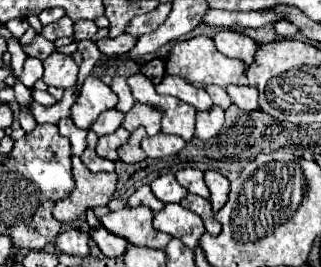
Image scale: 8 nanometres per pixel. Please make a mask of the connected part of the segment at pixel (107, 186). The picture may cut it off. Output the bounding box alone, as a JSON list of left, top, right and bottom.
[53,156,117,222]

